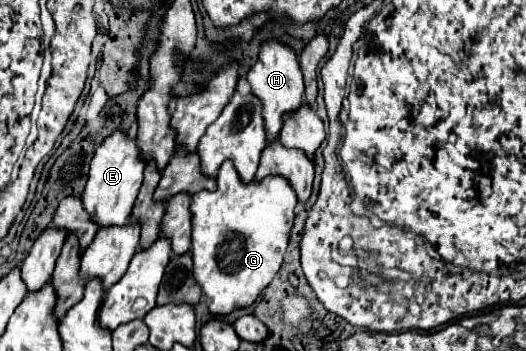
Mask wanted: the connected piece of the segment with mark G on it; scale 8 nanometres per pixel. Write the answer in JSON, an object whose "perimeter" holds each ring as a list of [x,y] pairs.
{"perimeter":[[[232,162],[220,166],[214,192],[204,190],[192,196],[192,276],[202,288],[208,312],[214,318],[254,304],[258,294],[272,282],[288,248],[294,208],[296,192],[284,178],[264,178],[264,182],[244,186]]]}

